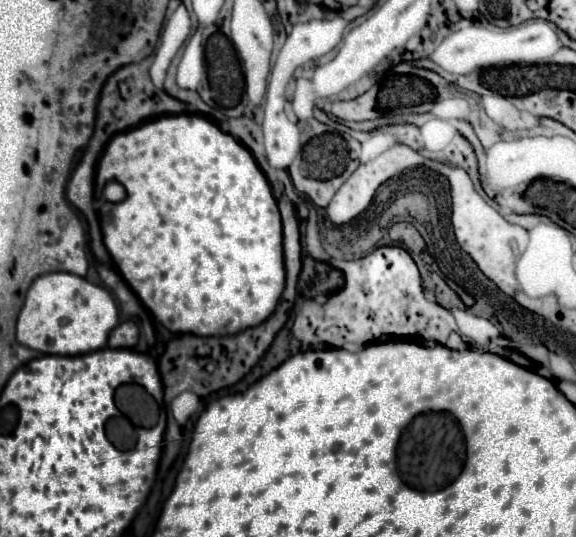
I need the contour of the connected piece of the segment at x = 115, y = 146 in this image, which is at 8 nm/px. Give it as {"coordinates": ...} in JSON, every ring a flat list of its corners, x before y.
{"coordinates":[[172,114,172,116,156,118,152,122,136,126,128,132,120,132,118,136,114,136,114,140,110,140,110,144,98,164,96,184,108,184,110,180,120,182,126,188,126,198,118,204,104,202,98,210,104,244,106,244,108,252,112,254,112,260,120,268,122,276,130,284,130,288,138,294,142,304,156,316,156,320,162,322,164,328,168,328,170,332,190,332,196,336,228,336,228,334,236,334,244,328,262,324,274,312,274,308,284,292,284,282,286,282,280,210,278,210,278,204,270,192,270,184,268,184,264,172,258,168,250,150,246,146,242,146,234,136,222,132,216,124,212,124,210,120,206,120,206,116,200,116,200,114]]}

